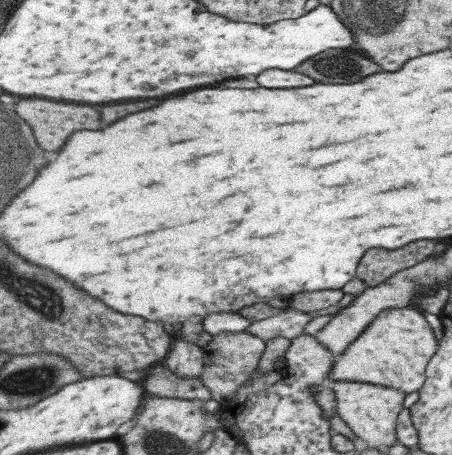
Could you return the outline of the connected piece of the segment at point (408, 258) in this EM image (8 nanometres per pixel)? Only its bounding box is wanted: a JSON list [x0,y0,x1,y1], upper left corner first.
[357,241,434,288]

